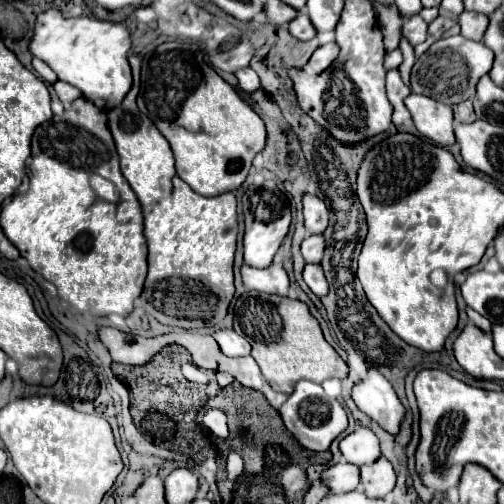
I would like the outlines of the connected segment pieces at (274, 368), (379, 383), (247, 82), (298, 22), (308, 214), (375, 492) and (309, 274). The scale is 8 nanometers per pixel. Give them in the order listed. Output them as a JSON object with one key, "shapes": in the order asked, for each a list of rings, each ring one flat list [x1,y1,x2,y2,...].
{"shapes":[[[246,292,236,300,234,330,246,334,252,344,252,356,258,362,268,384,276,392,292,394,298,380,322,384,328,378,346,378,348,366,338,352,324,340,318,320,300,300,282,298,276,294]],[[370,368,368,378,358,386,354,386,352,400,362,412,366,412,372,420,376,420,380,428,384,428,388,434,396,436,400,432,400,424,404,420,406,408,398,400,390,382,376,368]],[[242,68,236,72,236,78,240,82,240,88,244,92,256,92,260,88,260,78,252,68]],[[302,10,298,18,294,18,290,24,288,24,288,30,292,36,296,36,298,40,312,40,316,36,316,28,314,24,310,22,308,14]],[[304,194,304,226,308,234,322,234,328,226,328,208,324,200,316,198,314,194]],[[382,456,374,464,366,464,360,468,362,490,368,496,388,496,396,484,396,474,392,464]],[[306,264,306,268,304,268,304,282,320,298,328,294,328,282,324,278,324,270,322,270,320,264]]]}

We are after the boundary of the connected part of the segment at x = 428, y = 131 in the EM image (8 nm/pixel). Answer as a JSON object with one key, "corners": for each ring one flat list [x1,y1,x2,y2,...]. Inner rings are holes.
{"corners":[[408,94,404,102,412,114,416,130,422,136,434,140,438,146,444,146,444,148,456,142,450,106,430,100,428,96,422,96,422,94]]}

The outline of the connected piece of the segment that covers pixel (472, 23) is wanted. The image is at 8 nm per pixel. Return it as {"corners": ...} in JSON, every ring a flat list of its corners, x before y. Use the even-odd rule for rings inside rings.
{"corners":[[462,12,460,14,460,26,462,26,462,36,468,38,468,40,474,40,474,42,480,42,486,28,488,28,488,16,486,14,480,14,480,12]]}

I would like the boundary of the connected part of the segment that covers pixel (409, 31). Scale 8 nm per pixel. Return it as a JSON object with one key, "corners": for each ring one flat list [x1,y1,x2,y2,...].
{"corners":[[410,16,404,20,402,36,410,42,410,46,416,46,426,40,426,28,428,28,428,24,420,16]]}

